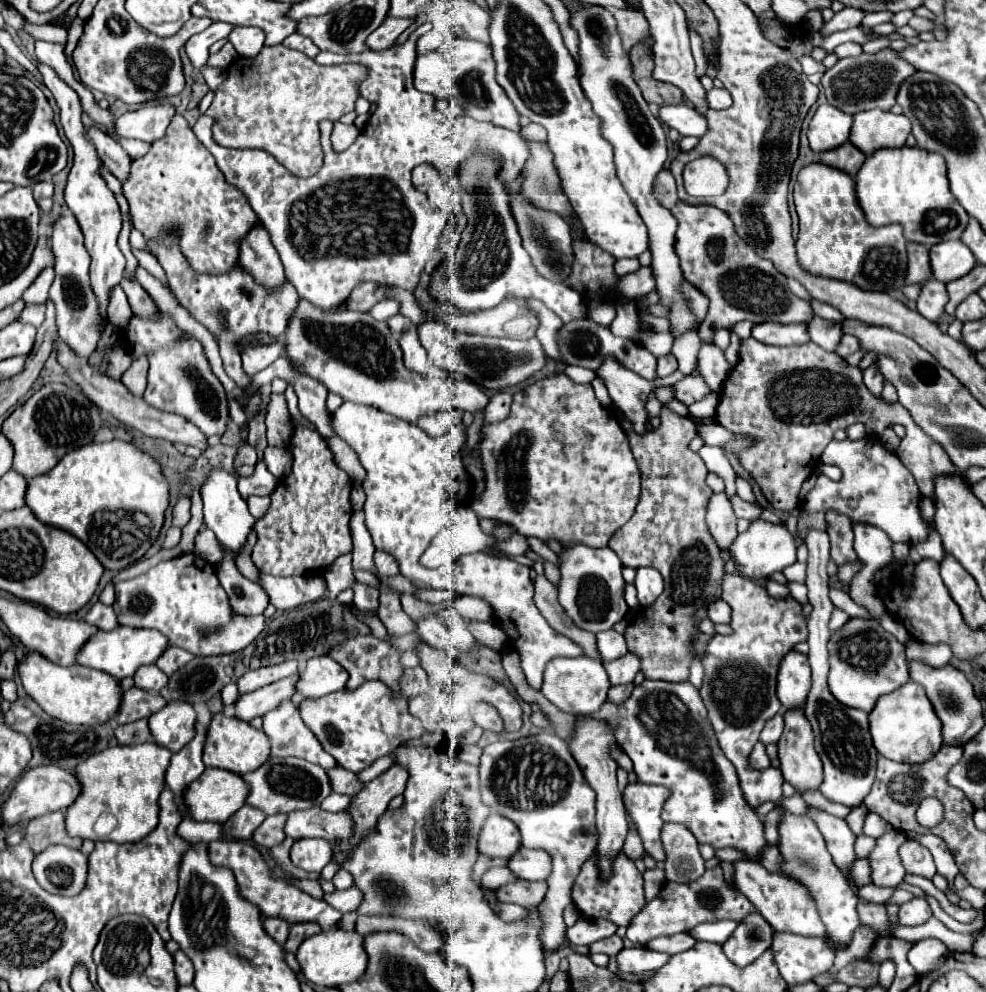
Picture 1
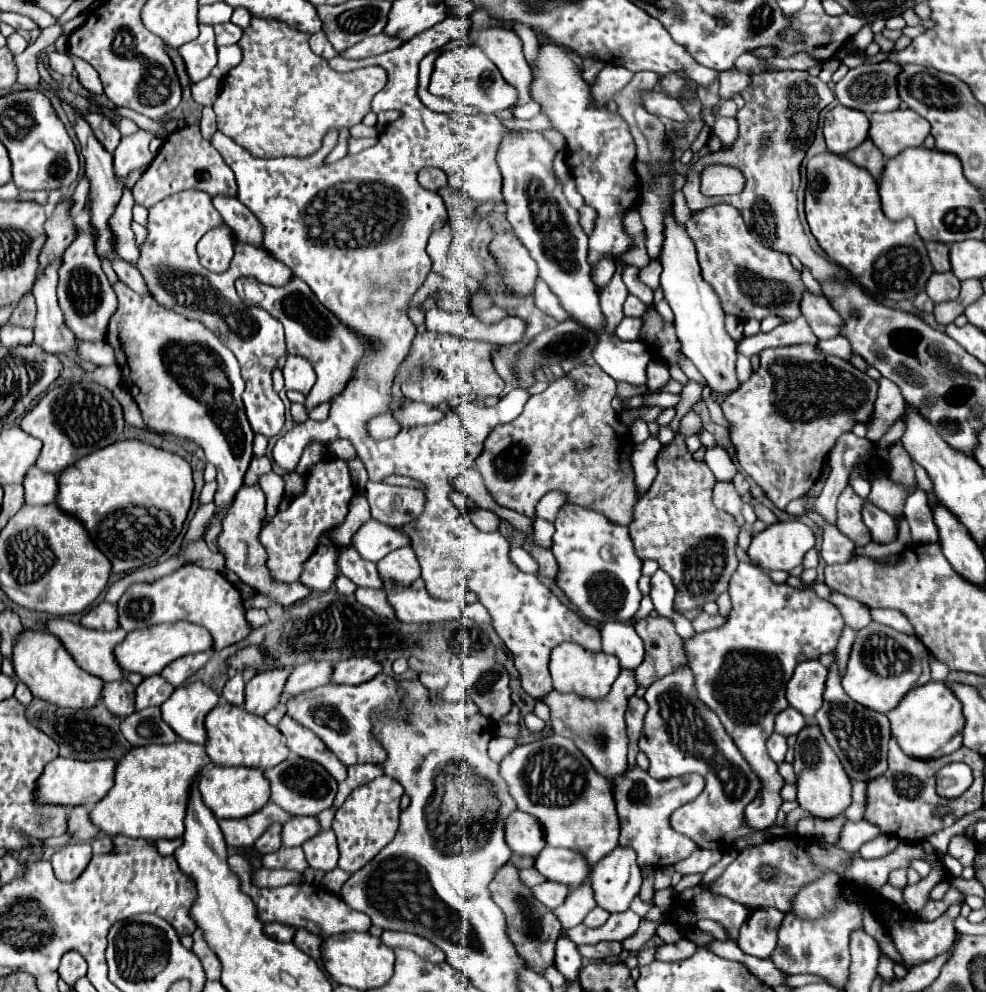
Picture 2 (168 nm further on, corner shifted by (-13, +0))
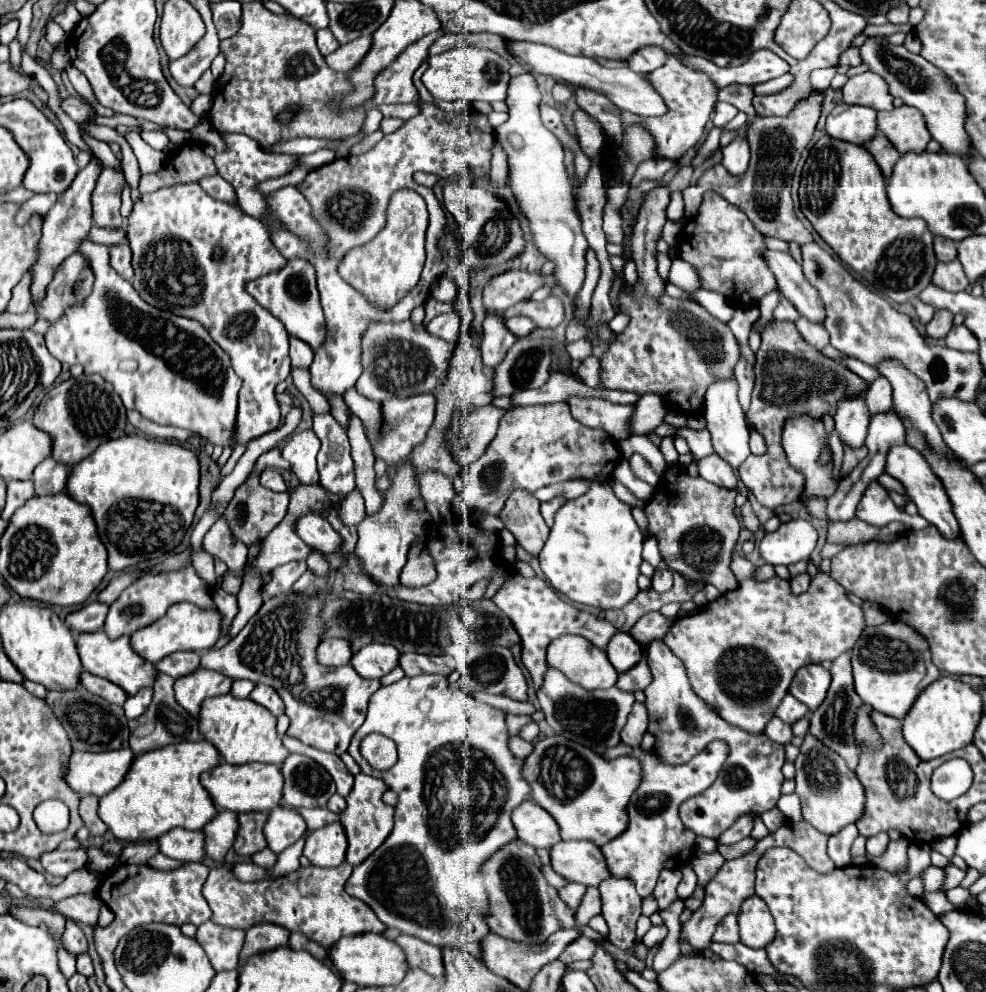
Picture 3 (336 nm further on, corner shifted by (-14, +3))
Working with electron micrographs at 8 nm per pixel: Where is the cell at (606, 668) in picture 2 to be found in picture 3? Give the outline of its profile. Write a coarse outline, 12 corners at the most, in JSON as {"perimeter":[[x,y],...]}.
{"perimeter":[[578,635],[548,645],[548,665],[584,689],[618,679],[606,653]]}

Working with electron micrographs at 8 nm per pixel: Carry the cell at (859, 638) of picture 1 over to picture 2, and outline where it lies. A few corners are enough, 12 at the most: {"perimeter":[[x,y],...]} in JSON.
{"perimeter":[[871,622],[843,676],[855,702],[887,714],[931,680],[915,636]]}

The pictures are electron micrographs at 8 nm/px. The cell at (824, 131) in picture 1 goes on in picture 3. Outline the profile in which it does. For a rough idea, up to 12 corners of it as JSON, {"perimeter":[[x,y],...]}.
{"perimeter":[[838,105],[826,119],[834,139],[864,145],[876,111]]}

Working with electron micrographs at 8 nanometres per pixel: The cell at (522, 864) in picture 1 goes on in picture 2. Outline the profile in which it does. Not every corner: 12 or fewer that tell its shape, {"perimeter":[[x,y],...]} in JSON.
{"perimeter":[[545,846],[535,868],[551,882],[579,886],[587,860],[567,848]]}

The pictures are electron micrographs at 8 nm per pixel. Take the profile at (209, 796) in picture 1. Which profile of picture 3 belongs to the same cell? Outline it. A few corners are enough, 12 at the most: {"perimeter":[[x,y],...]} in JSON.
{"perimeter":[[222,761],[200,775],[218,809],[272,811],[278,765]]}

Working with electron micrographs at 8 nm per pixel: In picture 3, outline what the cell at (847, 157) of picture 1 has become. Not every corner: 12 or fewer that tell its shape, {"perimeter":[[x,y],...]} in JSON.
{"perimeter":[[882,133],[864,147],[878,163],[884,179],[900,153]]}

